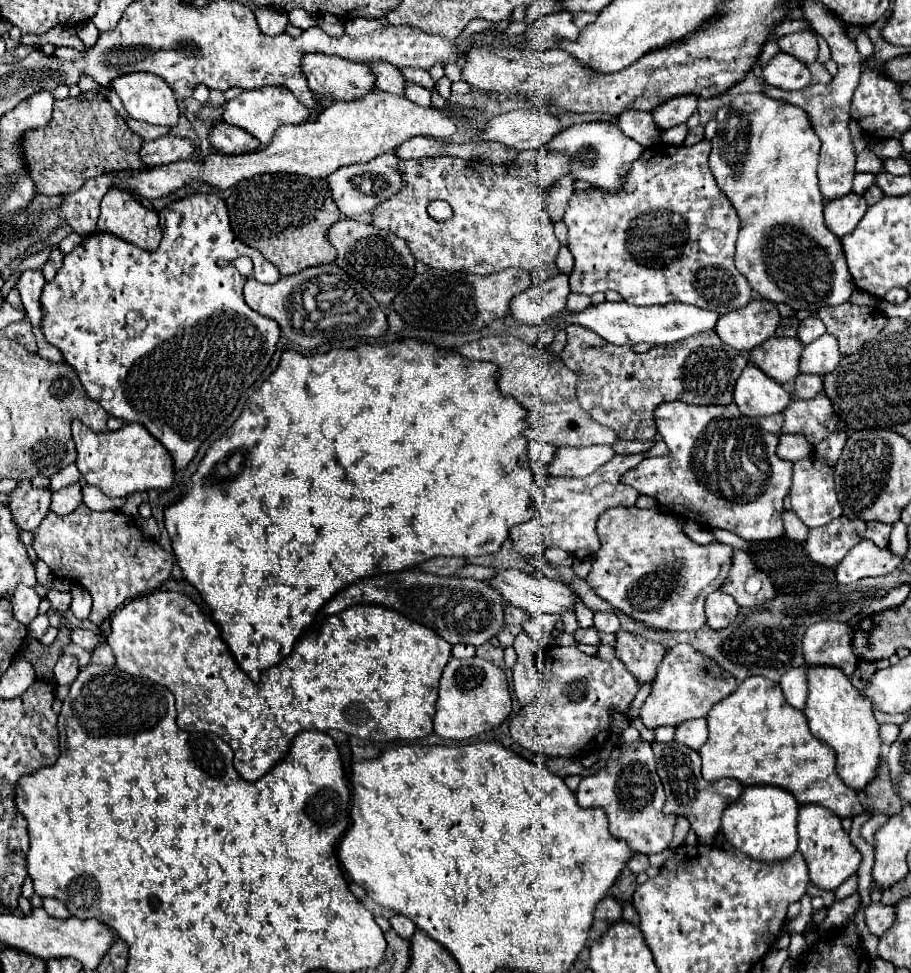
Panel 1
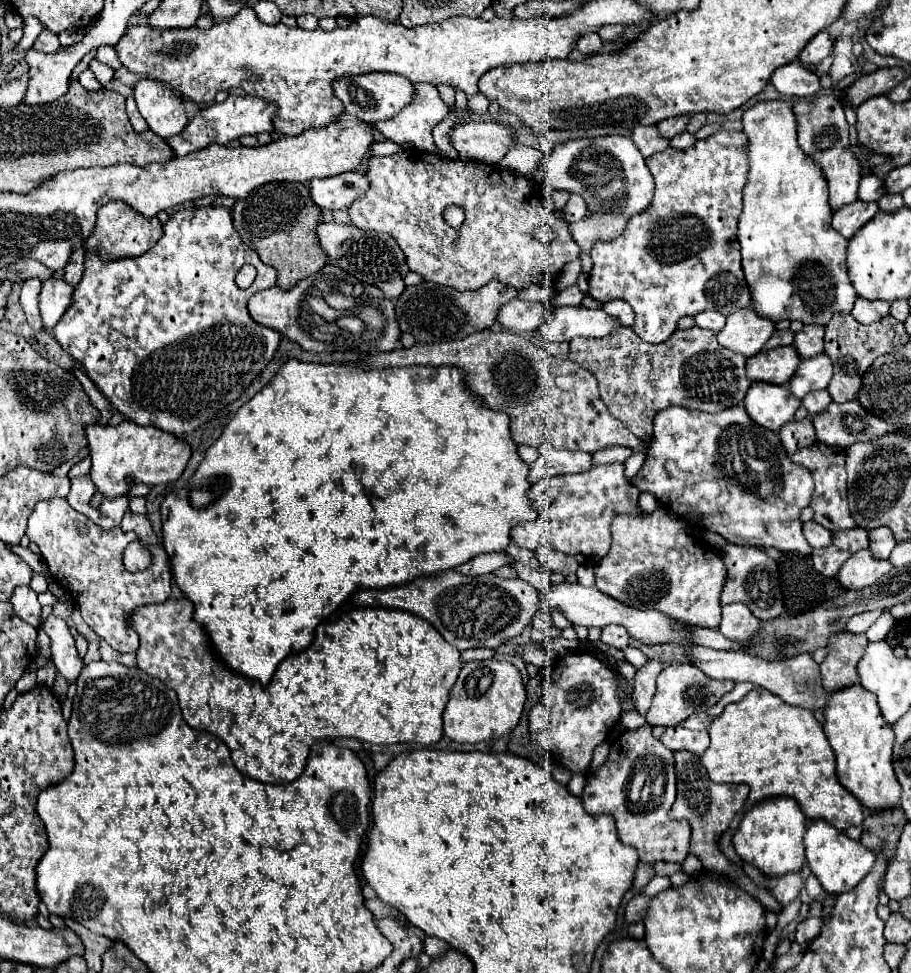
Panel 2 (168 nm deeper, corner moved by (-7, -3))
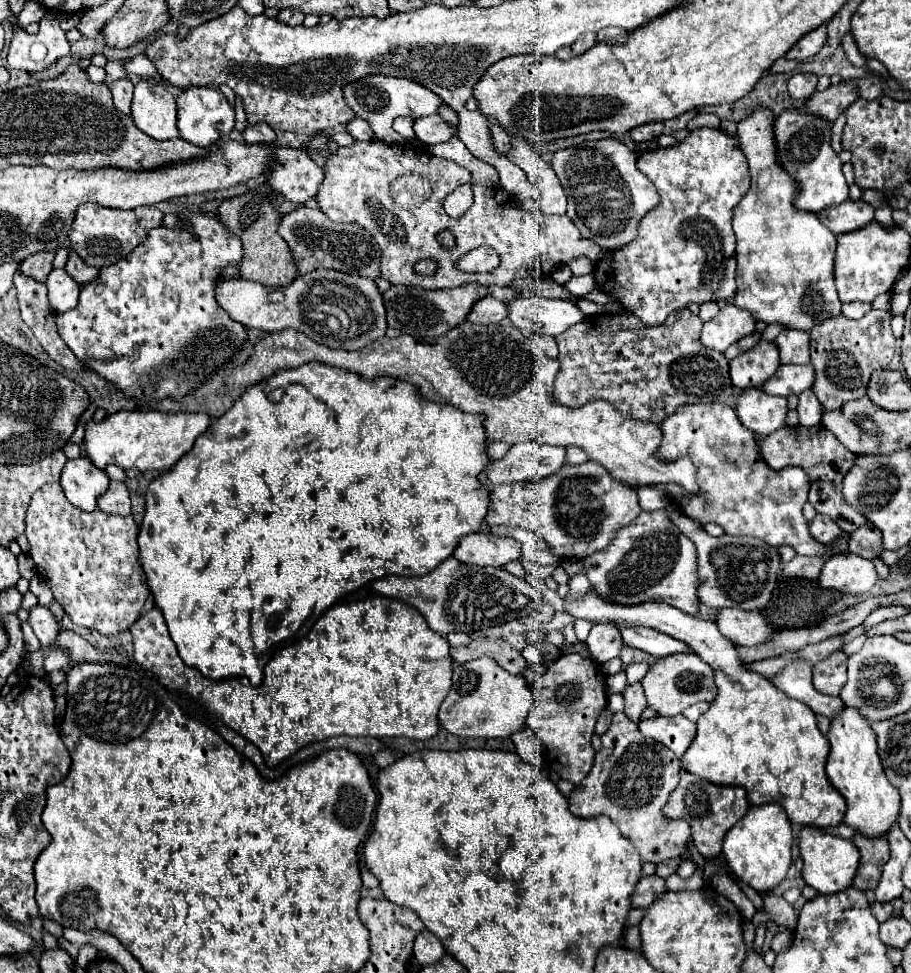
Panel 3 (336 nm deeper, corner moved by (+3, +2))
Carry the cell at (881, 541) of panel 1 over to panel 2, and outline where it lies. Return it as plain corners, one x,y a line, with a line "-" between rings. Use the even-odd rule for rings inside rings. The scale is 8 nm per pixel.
875,528
875,530
869,530
869,548
873,552
875,558
889,558
891,550
895,548
895,538
891,534
891,530
887,528

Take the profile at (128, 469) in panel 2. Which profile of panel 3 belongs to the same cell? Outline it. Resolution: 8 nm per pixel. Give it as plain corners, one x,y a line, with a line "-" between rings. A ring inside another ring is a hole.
117,411
101,423
89,423
85,431
85,455
99,467
115,463
123,469
171,469
195,443
195,437
205,433
211,423
207,413
161,413
161,411

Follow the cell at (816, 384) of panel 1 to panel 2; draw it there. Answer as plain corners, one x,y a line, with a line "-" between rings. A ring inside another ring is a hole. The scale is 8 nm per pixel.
815,390
815,392
807,394
807,398
803,398
801,402
807,408
809,416
815,416
827,408
827,404
831,402
831,394
827,394
827,390
819,390
819,392

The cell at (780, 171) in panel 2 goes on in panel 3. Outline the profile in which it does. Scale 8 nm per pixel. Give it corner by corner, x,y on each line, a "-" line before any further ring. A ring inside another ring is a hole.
757,109
747,119
737,123
739,145
749,161
751,171
751,189
741,199
741,205
735,207
733,231
737,235
737,295
735,305
747,309
755,321
779,323
787,329
811,331
817,321
825,321
841,313
841,301
833,283
833,257
835,257
835,235
821,225
815,213
805,213
793,209
793,199
797,189
795,181
787,171
777,163
775,155
775,137
773,137
773,119
775,115
769,109

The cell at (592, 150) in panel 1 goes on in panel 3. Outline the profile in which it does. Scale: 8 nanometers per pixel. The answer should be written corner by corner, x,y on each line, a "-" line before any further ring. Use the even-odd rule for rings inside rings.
613,137
585,141
579,147
557,151
551,161
569,201
567,217
577,225
583,237
591,237
609,251
633,241
641,217
659,205
655,185
637,169
635,161
635,153

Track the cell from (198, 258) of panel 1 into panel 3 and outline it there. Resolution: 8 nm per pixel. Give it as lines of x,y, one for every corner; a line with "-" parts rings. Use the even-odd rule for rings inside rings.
185,213
185,215
179,215
179,217
181,219
189,219
191,221
191,229
187,229
187,231
183,231
183,229
167,229
167,227
155,227
155,229
151,229
149,235
147,235
147,239
145,239
145,243
141,243
139,247
135,247
125,259
121,259
121,261
117,261
117,263
113,263
109,267
103,267
97,281
81,287
79,305
75,309
57,315
57,329
59,329
61,339
67,343
67,347
87,367
91,367
95,373
99,373
107,381
115,383
127,397
137,399
141,405
153,405
153,403
157,403
163,397
183,397
183,395
187,395
189,391
193,391
195,387
199,387
205,379
209,379
211,373
217,367
221,367
241,347
241,343
247,339
245,327
241,323
233,321
225,313
225,309
221,309
221,305
215,299
215,285
217,285
217,279
223,273
223,267
225,265
237,265
241,261
241,257
243,257
241,241
229,229
225,229
213,213
203,213
203,215

